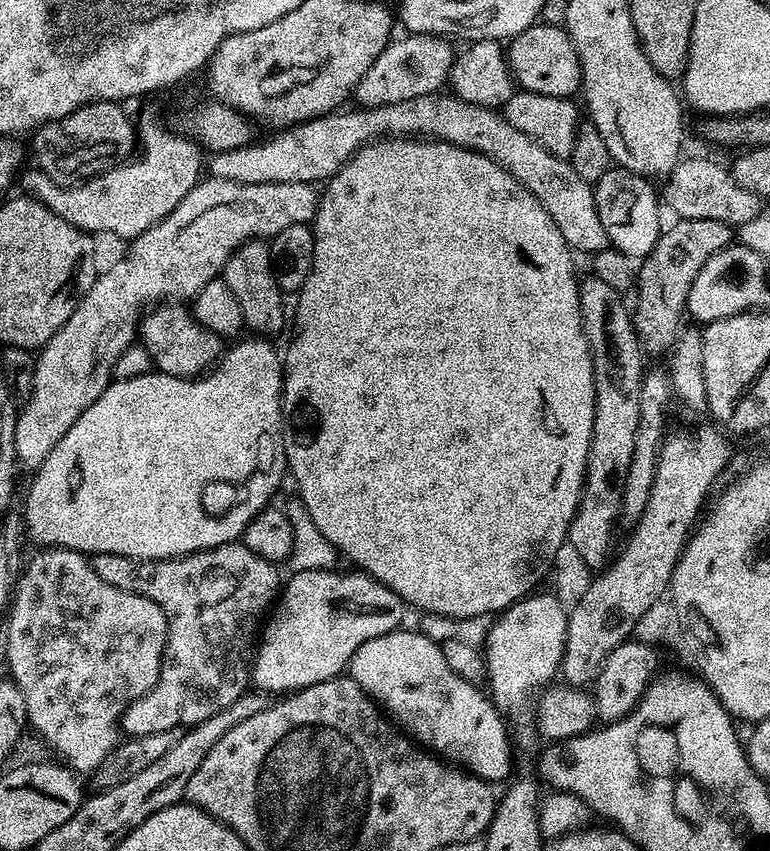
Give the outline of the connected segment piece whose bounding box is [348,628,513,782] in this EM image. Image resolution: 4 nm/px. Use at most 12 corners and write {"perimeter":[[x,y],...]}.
{"perimeter":[[399,628],[363,643],[351,679],[411,737],[507,781],[500,709],[439,643]]}

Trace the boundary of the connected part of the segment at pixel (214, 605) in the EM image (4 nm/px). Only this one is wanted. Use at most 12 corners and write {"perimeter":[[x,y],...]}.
{"perimeter":[[243,542],[135,560],[106,582],[158,602],[158,682],[129,737],[197,724],[249,691],[282,584]]}

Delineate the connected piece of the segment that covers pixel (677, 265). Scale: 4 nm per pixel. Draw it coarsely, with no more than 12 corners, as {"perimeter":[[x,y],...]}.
{"perimeter":[[677,219],[637,269],[641,349],[676,343],[706,262],[733,243],[721,220]]}

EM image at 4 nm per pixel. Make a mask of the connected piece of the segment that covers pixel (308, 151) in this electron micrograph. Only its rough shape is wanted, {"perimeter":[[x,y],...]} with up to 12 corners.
{"perimeter":[[441,90],[337,110],[209,173],[327,182],[381,138],[435,138],[500,164],[573,253],[609,247],[593,185],[495,108]]}

